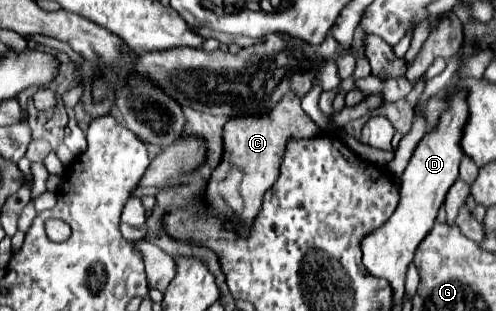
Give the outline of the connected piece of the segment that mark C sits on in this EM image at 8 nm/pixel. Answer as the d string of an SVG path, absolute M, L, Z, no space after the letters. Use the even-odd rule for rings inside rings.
M293 91L283 95L283 99L271 111L261 113L259 117L255 115L229 117L229 121L223 125L223 157L221 163L213 169L211 181L207 185L207 199L213 211L223 217L251 225L253 217L261 209L265 189L269 189L279 175L279 165L283 161L287 139L289 137L311 139L315 137L315 133L319 133L319 127L301 109L301 99Z

